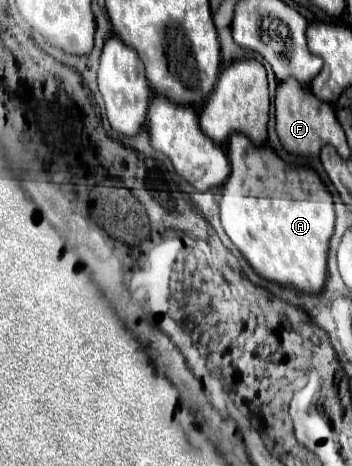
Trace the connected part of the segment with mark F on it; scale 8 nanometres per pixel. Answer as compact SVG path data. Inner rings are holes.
M287 79L277 87L275 97L275 115L277 115L277 135L285 151L293 155L319 155L319 149L325 145L321 133L321 109L323 101L317 101L309 89L299 85L295 79Z

